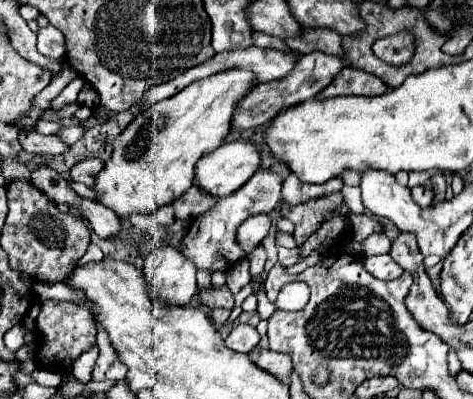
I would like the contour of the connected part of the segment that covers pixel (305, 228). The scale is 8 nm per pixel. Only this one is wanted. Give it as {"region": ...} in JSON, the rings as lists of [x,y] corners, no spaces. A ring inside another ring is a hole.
{"region":[[[336,191],[328,197],[312,199],[300,205],[282,205],[280,213],[282,217],[294,223],[294,239],[298,245],[302,245],[310,237],[310,233],[314,233],[320,227],[322,215],[340,203],[342,203],[342,193]]]}

